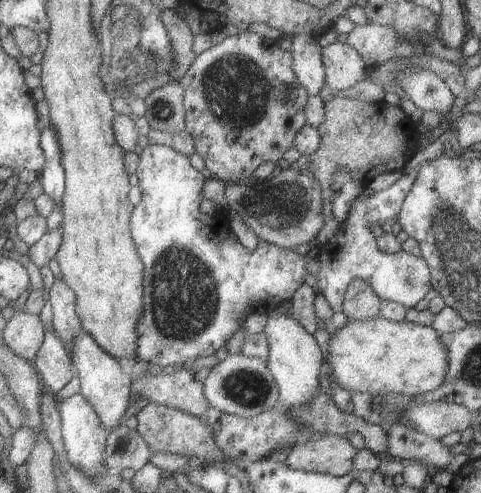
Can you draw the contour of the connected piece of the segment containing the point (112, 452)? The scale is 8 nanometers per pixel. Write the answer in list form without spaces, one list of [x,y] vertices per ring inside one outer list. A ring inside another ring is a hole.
[[[123,424],[109,431],[109,446],[107,447],[106,465],[109,474],[119,476],[125,468],[137,471],[150,463],[150,457],[155,454],[149,444],[142,438],[138,429],[129,428]]]

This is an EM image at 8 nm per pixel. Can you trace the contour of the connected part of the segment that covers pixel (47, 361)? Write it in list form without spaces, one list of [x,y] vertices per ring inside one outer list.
[[[55,328],[48,329],[46,342],[33,363],[42,374],[46,389],[54,392],[65,388],[77,374],[68,347]]]

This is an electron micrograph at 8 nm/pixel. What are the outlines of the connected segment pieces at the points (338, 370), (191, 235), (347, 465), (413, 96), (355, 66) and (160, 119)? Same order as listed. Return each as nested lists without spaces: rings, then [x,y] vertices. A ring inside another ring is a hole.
[[[382,315],[370,320],[349,320],[341,328],[330,335],[326,368],[330,368],[330,376],[342,388],[352,392],[369,392],[372,395],[395,394],[414,397],[438,388],[449,368],[448,352],[440,342],[440,335],[432,325],[423,326],[404,320],[392,322]]]
[[[148,145],[141,149],[142,153],[139,154],[140,162],[138,162],[138,170],[135,174],[139,180],[139,186],[143,197],[141,201],[134,207],[133,216],[133,236],[137,243],[137,251],[144,264],[144,284],[143,284],[143,307],[144,312],[138,320],[138,346],[137,361],[149,362],[152,370],[155,371],[167,371],[183,366],[190,365],[196,358],[204,358],[204,356],[212,356],[216,351],[220,350],[222,346],[228,344],[228,340],[234,336],[239,330],[245,332],[245,324],[247,319],[246,312],[250,309],[250,306],[258,306],[266,304],[269,297],[279,296],[280,300],[290,299],[293,294],[304,284],[304,279],[308,273],[307,264],[312,260],[317,261],[320,256],[320,245],[314,246],[305,255],[298,254],[292,249],[283,248],[276,244],[270,244],[259,240],[259,243],[255,250],[251,251],[244,247],[234,230],[230,226],[230,217],[224,213],[216,212],[209,215],[200,211],[200,202],[204,199],[204,175],[196,170],[190,163],[190,159],[179,152],[176,152],[173,148],[166,145]]]
[[[325,435],[318,440],[294,444],[286,457],[285,463],[292,470],[309,473],[324,473],[341,477],[348,474],[358,454],[348,438],[338,435]]]
[[[416,70],[412,74],[404,74],[400,82],[396,82],[407,94],[414,104],[422,109],[436,110],[440,114],[446,114],[454,108],[454,100],[457,96],[438,74],[430,70]]]
[[[333,42],[323,47],[321,54],[325,68],[325,84],[332,92],[346,90],[366,79],[369,67],[350,44]]]
[[[170,80],[150,92],[145,98],[145,117],[154,130],[180,134],[186,131],[184,88],[176,80]]]

